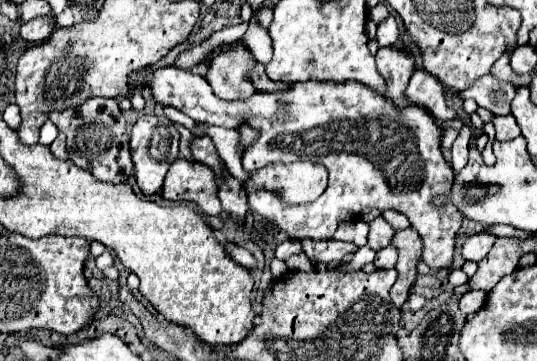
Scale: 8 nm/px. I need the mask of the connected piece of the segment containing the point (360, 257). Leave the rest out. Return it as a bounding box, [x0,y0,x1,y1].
[344,246,376,270]

